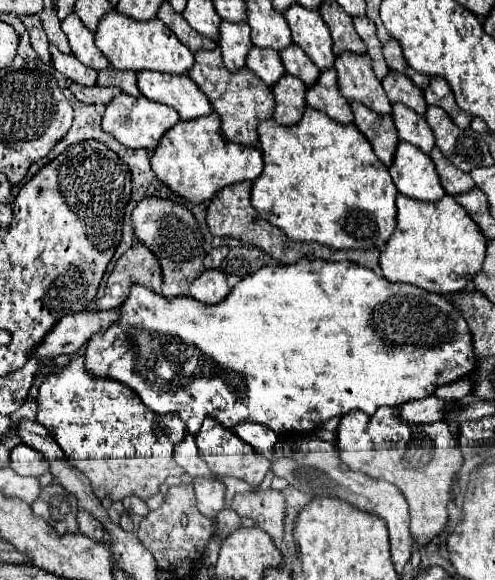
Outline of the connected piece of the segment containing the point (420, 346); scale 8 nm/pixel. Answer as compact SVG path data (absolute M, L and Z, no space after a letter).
M299 260L289 266L265 266L255 274L243 278L237 288L229 292L229 296L219 304L203 304L193 296L177 296L165 298L143 284L131 286L131 292L123 306L119 308L119 320L113 322L87 344L85 352L87 370L101 378L113 378L127 384L131 390L139 394L143 404L157 414L177 412L187 426L189 434L197 434L205 416L215 416L223 426L233 428L241 422L255 422L267 428L273 428L277 434L313 434L319 430L323 422L337 414L347 414L351 410L363 410L367 414L375 414L377 406L399 406L409 400L427 398L435 392L435 388L455 382L469 374L475 368L475 354L471 346L471 334L467 330L467 322L463 316L451 306L445 296L425 292L421 288L389 282L377 276L373 270L353 264L353 262L331 262L331 260Z

